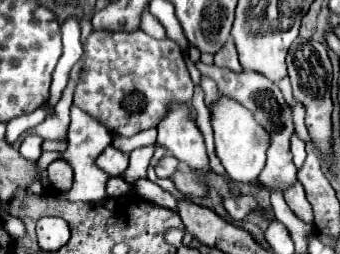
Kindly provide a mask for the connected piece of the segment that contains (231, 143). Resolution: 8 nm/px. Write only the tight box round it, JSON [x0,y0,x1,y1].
[211,97,267,183]

